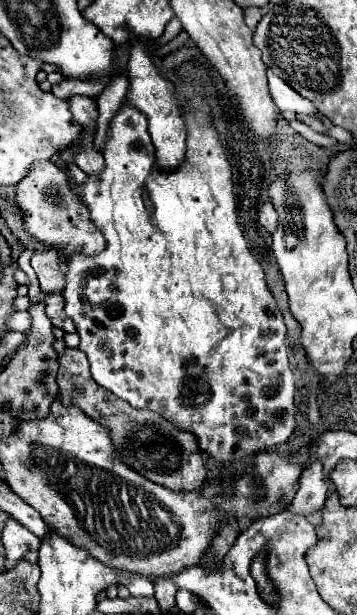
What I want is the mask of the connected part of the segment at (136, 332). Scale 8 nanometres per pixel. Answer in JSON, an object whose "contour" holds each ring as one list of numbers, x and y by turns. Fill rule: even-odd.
{"contour":[[177,82,177,96,181,98,183,110,185,112,185,124,187,124,187,158,185,162,171,172,163,172,155,166,155,146,151,142,151,136,147,132,147,118,137,110,129,108,129,104,123,104,119,112,113,116,111,126,109,126,109,136,105,142,105,170,99,176,89,176,83,186,77,186,77,194,81,200,89,206,91,210,91,220,95,226,103,232,107,240,107,248,89,258,89,256,77,256,73,254,67,262,67,284,63,290,65,298,65,312,67,316,75,322,77,334,81,336,79,350,83,350,89,358,91,364,91,374,93,380,103,386,105,390,113,392,121,400,133,404,135,408,147,408,151,412,157,412,159,416,171,420,179,430,191,432,197,438,197,444,201,452,207,452,213,460,221,464,231,464,247,454,257,454,259,450,273,448,277,444,287,442,295,428,295,404,293,404,293,372,289,368,289,358,287,358,287,346,285,346,285,334,287,328,283,324,283,316,275,304,275,298,267,290,265,276,261,264,253,258,249,252,247,240,237,224,237,206,235,206,235,196,233,196,233,182,231,182,231,166,225,158,225,150,219,142,219,134,213,126,211,110,207,102,203,100,203,92,197,84,193,82],[143,190,149,192,149,198,153,202,153,212,147,212,143,204]]}

